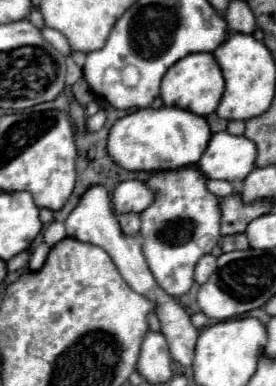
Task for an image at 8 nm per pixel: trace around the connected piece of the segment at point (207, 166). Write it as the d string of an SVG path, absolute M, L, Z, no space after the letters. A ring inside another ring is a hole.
M216 132L198 166L210 180L242 182L256 168L256 144L246 136Z

